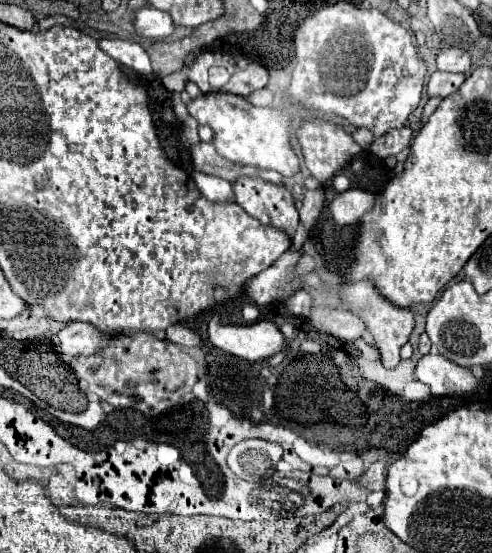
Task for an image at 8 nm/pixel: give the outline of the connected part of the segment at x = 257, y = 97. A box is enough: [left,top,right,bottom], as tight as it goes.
[246,89,274,107]

